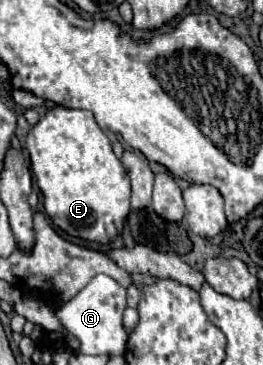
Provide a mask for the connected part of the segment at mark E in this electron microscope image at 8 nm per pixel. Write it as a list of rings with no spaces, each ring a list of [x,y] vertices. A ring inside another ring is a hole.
[[[61,105],[49,109],[39,119],[39,123],[29,131],[25,139],[25,147],[29,151],[31,169],[37,177],[37,185],[45,195],[45,203],[43,203],[45,213],[51,217],[51,221],[57,227],[61,227],[69,235],[87,241],[99,241],[99,243],[109,241],[109,231],[107,231],[109,225],[113,225],[117,231],[123,229],[125,219],[129,215],[129,197],[131,197],[127,171],[123,169],[121,161],[115,157],[109,137],[99,129],[91,111],[67,109]]]

